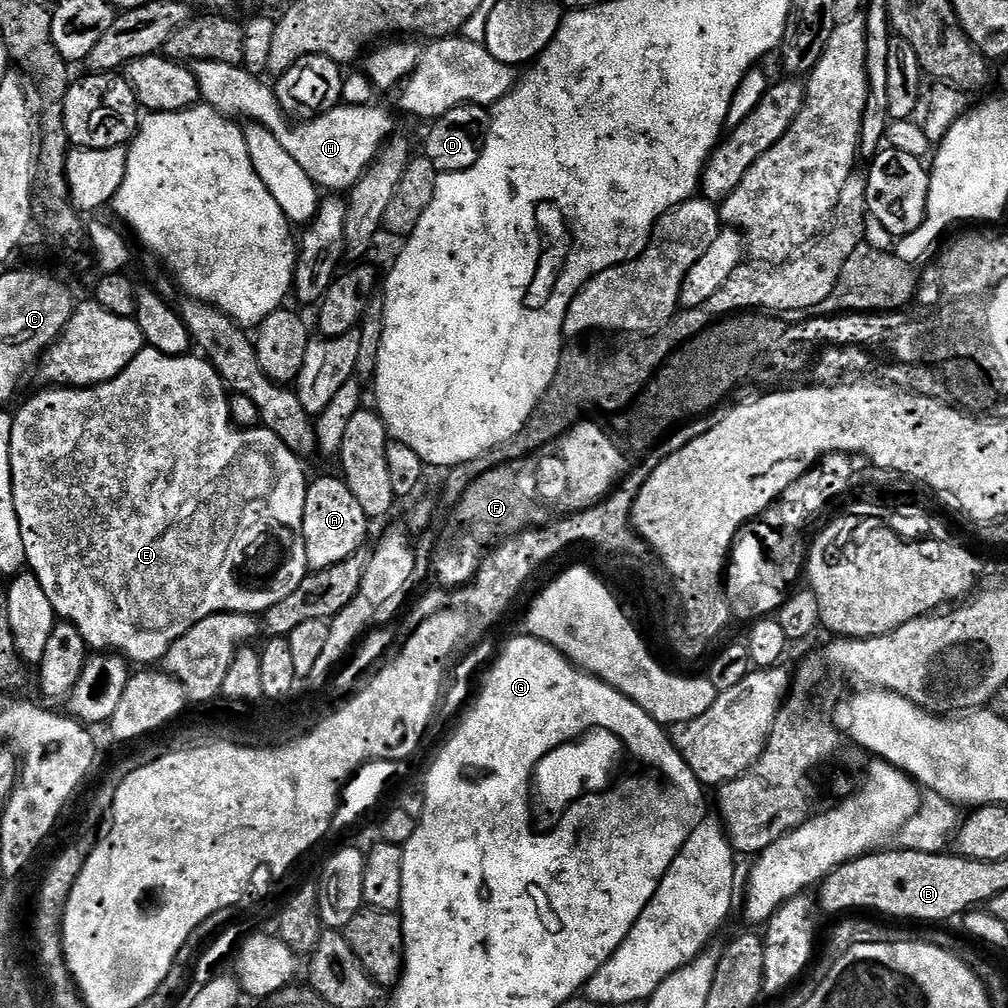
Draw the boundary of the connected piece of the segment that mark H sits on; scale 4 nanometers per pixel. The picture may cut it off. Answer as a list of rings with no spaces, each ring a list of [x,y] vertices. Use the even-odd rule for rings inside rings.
[[[202,60],[195,65],[194,75],[200,87],[200,99],[207,107],[229,118],[261,124],[270,130],[270,134],[282,142],[286,154],[290,154],[290,158],[294,158],[294,162],[298,162],[298,166],[310,174],[316,187],[321,190],[329,188],[327,191],[332,194],[344,194],[352,189],[372,165],[385,140],[394,132],[391,118],[377,106],[366,104],[343,103],[310,120],[290,122],[275,91],[269,85],[267,88],[261,77],[252,76],[239,64]]]

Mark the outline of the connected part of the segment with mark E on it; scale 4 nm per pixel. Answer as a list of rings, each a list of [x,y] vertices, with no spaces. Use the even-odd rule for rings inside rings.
[[[146,346],[130,362],[130,366],[126,366],[126,370],[122,370],[122,374],[118,374],[104,384],[97,384],[94,388],[61,388],[52,386],[44,391],[48,392],[40,392],[37,396],[30,397],[12,416],[10,474],[12,475],[12,489],[14,490],[14,510],[18,514],[18,526],[22,530],[22,546],[24,547],[24,559],[27,567],[32,575],[38,578],[42,590],[46,590],[46,598],[50,598],[50,606],[54,606],[57,617],[61,621],[68,621],[73,624],[89,649],[99,650],[104,654],[119,654],[133,665],[140,664],[136,666],[152,666],[155,665],[152,664],[155,660],[156,663],[163,661],[168,648],[178,642],[187,631],[190,631],[196,623],[202,622],[203,619],[222,612],[263,614],[267,612],[270,606],[282,602],[282,598],[286,598],[289,594],[294,594],[294,590],[298,590],[298,585],[308,577],[310,569],[308,567],[308,559],[306,558],[302,518],[306,510],[306,490],[310,480],[309,477],[304,477],[304,468],[300,465],[301,457],[297,453],[290,451],[282,442],[282,438],[278,438],[278,434],[274,434],[266,427],[236,427],[236,423],[233,422],[232,415],[230,414],[230,406],[228,405],[229,393],[226,391],[226,385],[207,360],[196,354],[167,356],[158,350]]]

